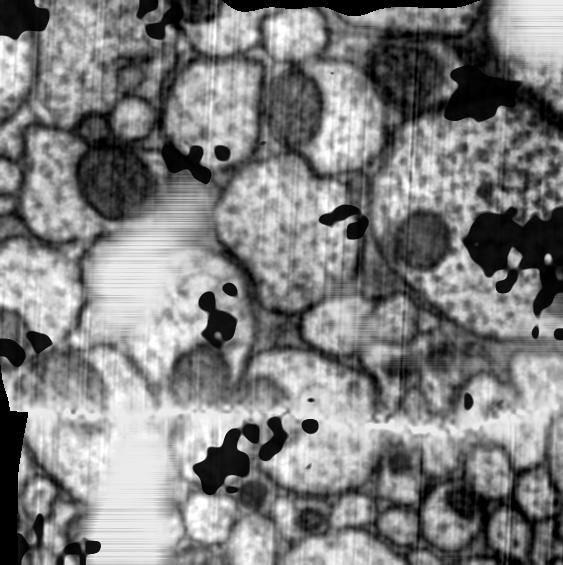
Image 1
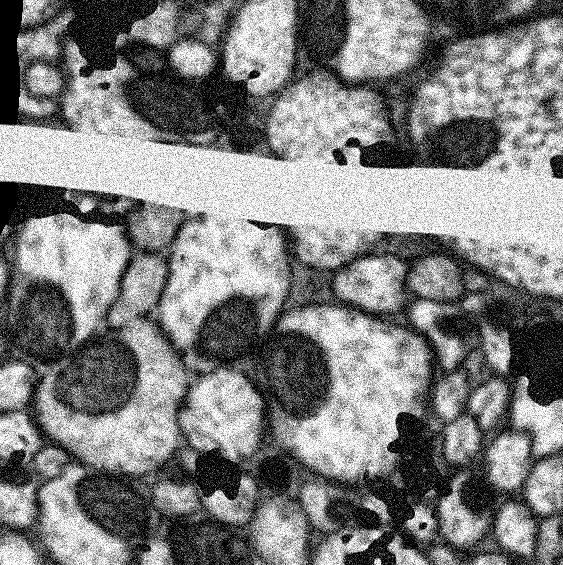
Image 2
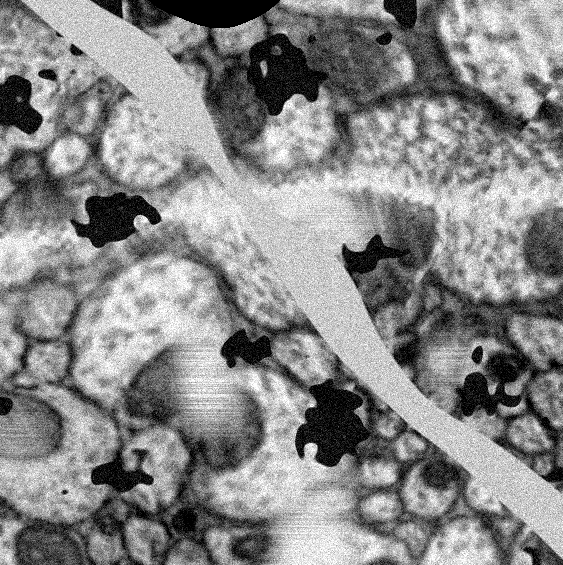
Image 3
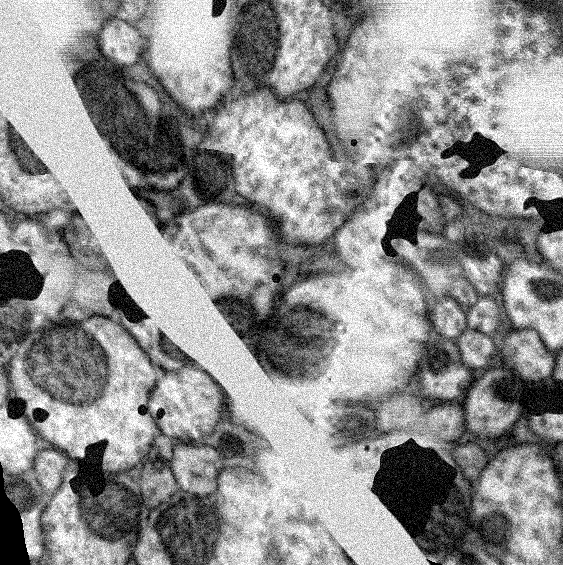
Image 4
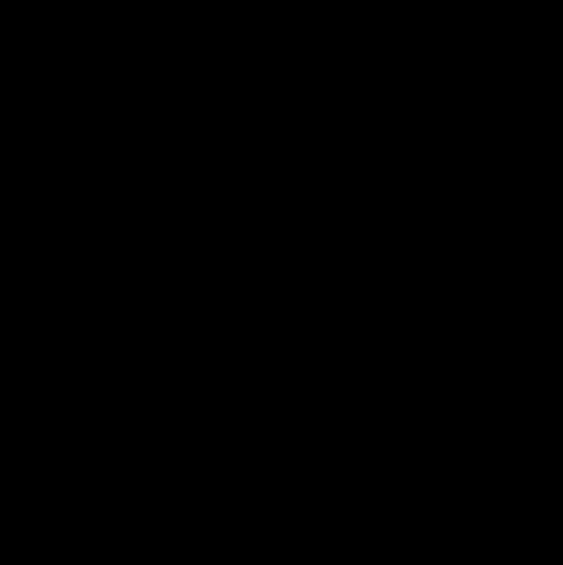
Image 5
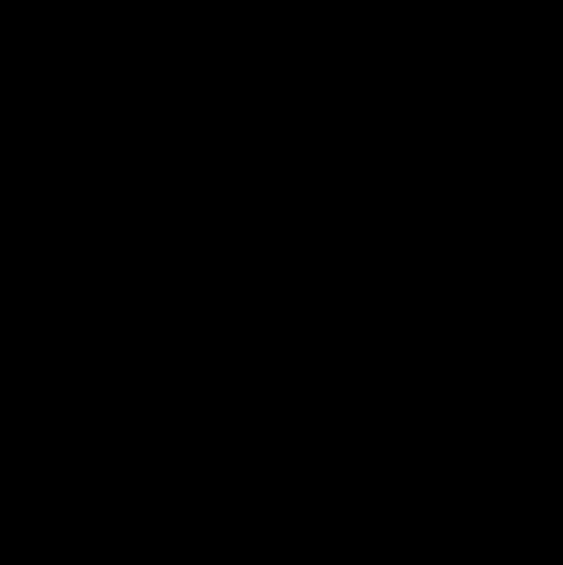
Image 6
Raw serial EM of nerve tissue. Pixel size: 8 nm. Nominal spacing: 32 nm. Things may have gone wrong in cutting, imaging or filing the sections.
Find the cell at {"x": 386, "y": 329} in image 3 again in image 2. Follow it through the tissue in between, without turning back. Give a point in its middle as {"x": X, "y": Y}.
{"x": 437, "y": 279}

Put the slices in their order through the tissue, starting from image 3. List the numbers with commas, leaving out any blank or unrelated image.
3, 2, 1, 4

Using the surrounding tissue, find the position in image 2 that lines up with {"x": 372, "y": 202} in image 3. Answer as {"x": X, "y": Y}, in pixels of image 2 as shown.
{"x": 411, "y": 124}

